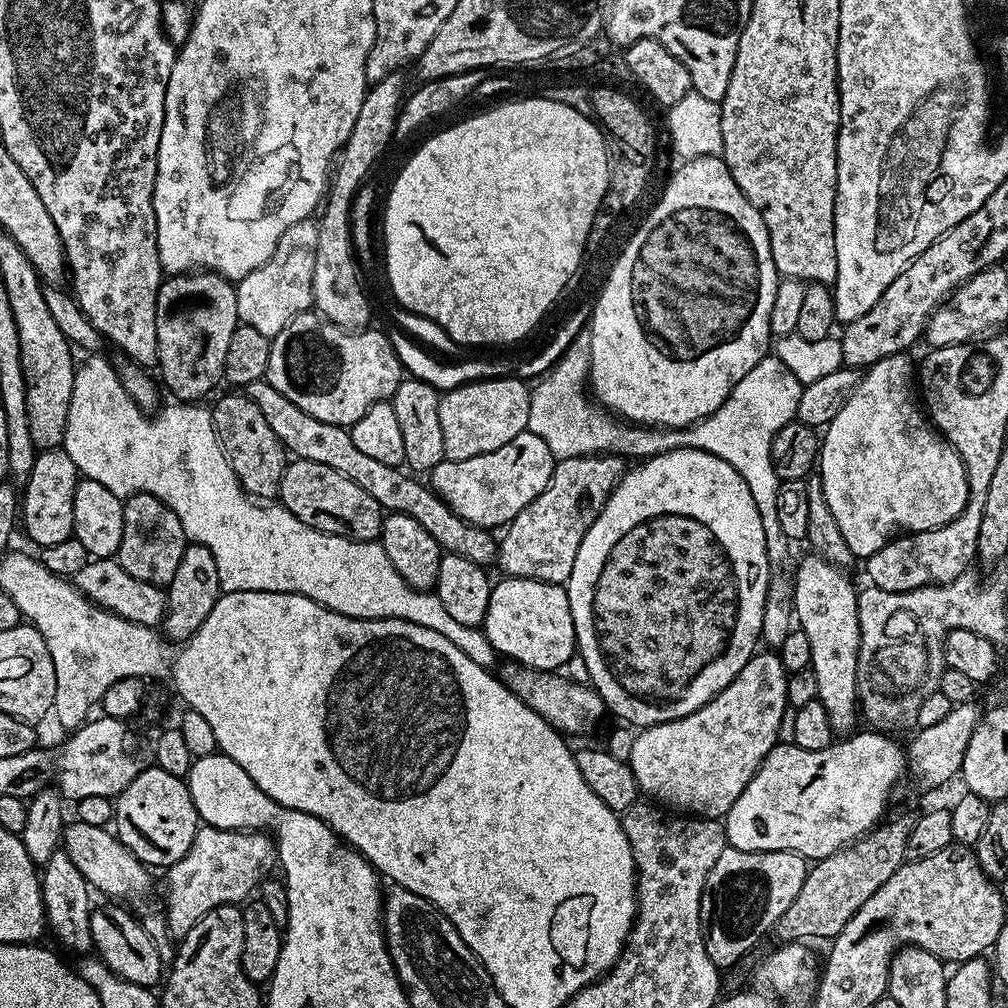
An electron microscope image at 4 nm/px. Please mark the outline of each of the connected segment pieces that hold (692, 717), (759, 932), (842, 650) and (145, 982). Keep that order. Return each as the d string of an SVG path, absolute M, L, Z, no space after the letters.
M760 650L752 655L750 662L706 706L670 722L655 724L637 731L634 750L628 763L634 770L641 793L668 810L691 814L705 820L720 820L727 817L730 806L738 802L738 794L746 790L750 778L762 766L766 754L777 745L776 735L785 709L788 708L786 686L789 673L784 671L779 655L772 650Z
M731 846L725 847L722 854L718 854L718 862L714 862L714 866L710 870L710 874L704 883L702 890L702 902L700 903L700 925L704 931L704 941L706 942L706 954L710 954L710 962L714 962L714 966L721 970L727 970L731 964L736 964L764 935L771 933L776 927L778 918L782 918L782 914L786 914L786 910L790 910L790 902L794 902L794 898L798 898L798 890L802 890L802 882L806 882L806 874L810 867L809 861L798 855L797 852L747 852L746 850L738 850Z
M808 554L796 568L796 580L792 584L792 607L799 631L810 638L812 672L818 678L816 699L826 706L830 714L833 733L848 734L857 727L858 701L856 699L856 671L858 670L858 646L860 623L856 597L858 588L847 580L841 569L822 558Z
M96 906L92 909L90 934L95 955L120 979L129 980L143 988L155 989L161 983L162 973L166 968L159 960L157 947L150 942L150 937L143 929L141 921L124 909L127 907L112 907L116 908Z

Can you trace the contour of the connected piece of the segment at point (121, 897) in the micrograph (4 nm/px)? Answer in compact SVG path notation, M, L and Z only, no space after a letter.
M69 823L64 829L62 850L70 854L74 866L82 870L89 885L99 895L101 892L104 896L113 896L116 899L113 901L128 902L124 900L130 899L131 896L144 896L152 884L151 878L148 877L149 869L107 827Z

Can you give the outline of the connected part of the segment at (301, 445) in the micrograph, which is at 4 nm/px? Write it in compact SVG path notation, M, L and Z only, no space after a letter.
M266 378L246 385L246 395L256 403L258 410L262 410L270 430L278 434L285 449L295 459L322 462L322 466L330 466L330 470L346 474L346 478L362 486L362 490L366 490L366 494L370 494L370 498L374 498L374 502L378 502L385 513L410 514L410 518L419 522L445 553L458 554L458 558L466 558L485 570L497 563L498 540L495 535L492 537L493 533L489 529L462 519L440 495L425 481L424 485L420 481L423 479L417 478L411 471L403 467L386 466L383 462L362 454L362 450L354 446L354 438L349 429L339 428L330 422L318 422L318 418L306 414L306 410L298 410L298 406L294 406L286 394L278 394L278 390L274 390Z

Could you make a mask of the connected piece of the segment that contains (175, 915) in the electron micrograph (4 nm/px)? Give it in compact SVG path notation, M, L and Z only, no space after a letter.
M197 827L190 850L166 872L168 893L162 908L172 936L182 938L207 912L218 906L247 901L251 897L248 895L257 891L262 878L277 864L276 841L267 831Z

